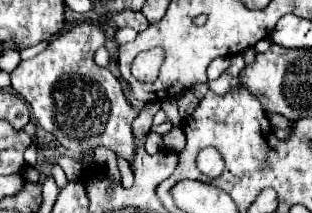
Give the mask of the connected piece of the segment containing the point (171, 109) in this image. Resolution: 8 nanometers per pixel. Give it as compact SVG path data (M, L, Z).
M165 99L163 103L161 103L161 109L165 111L165 115L167 115L167 121L171 121L173 125L181 125L181 117L179 117L179 113L177 113L177 103L175 103L175 99Z

